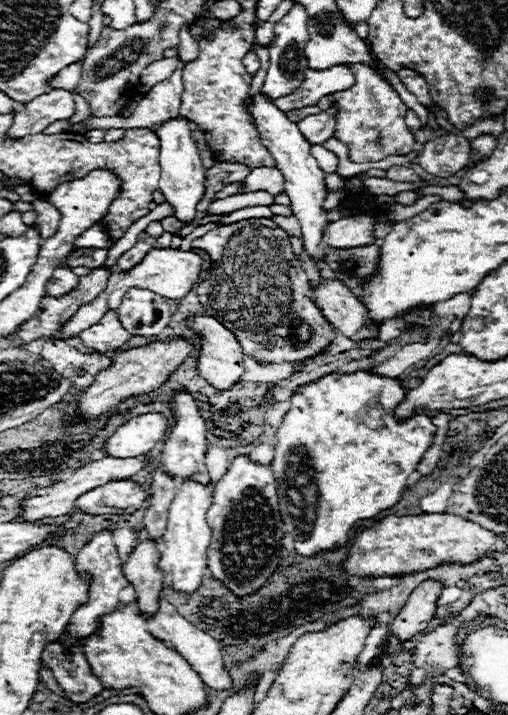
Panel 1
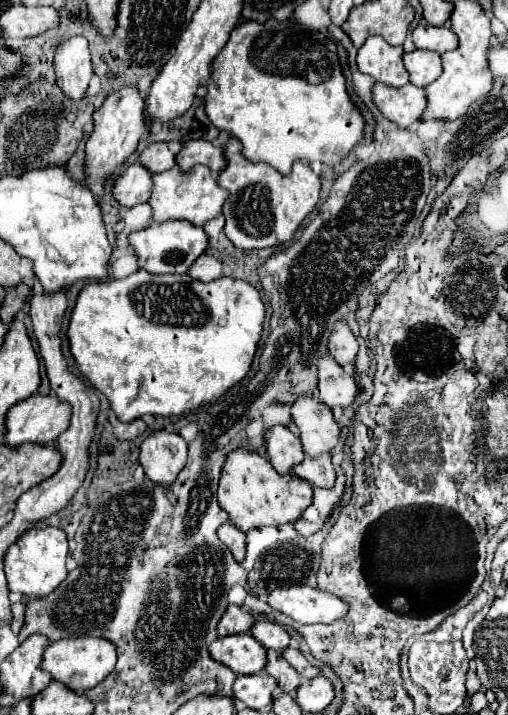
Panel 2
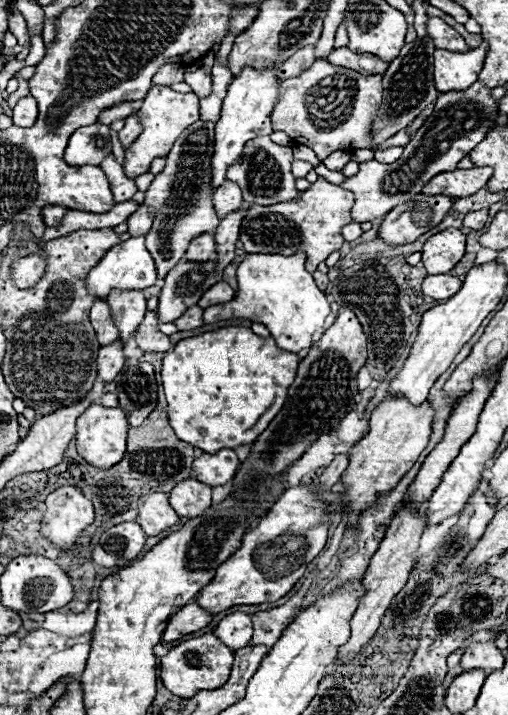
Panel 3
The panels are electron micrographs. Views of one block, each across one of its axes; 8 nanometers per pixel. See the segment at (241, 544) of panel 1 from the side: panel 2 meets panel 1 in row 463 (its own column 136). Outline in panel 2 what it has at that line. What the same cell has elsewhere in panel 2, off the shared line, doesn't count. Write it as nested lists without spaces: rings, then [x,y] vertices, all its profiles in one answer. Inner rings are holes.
[[[162,222],[158,226],[148,226],[140,232],[130,234],[130,246],[138,256],[140,268],[152,274],[186,274],[194,260],[206,252],[208,234],[200,226],[192,226],[190,222]]]

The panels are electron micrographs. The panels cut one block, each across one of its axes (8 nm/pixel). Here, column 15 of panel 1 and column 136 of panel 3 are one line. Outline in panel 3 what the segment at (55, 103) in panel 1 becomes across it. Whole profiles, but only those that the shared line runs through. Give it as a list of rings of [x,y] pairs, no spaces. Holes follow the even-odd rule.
[[[136,114],[128,116],[128,118],[126,118],[126,126],[118,132],[118,140],[120,140],[122,148],[126,150],[126,148],[128,148],[128,144],[132,144],[132,140],[136,140],[140,132],[142,132],[142,130],[140,130],[140,124],[138,124]]]

